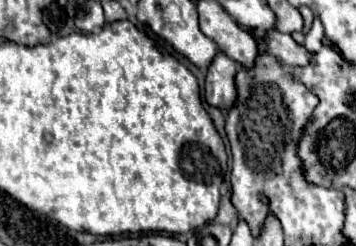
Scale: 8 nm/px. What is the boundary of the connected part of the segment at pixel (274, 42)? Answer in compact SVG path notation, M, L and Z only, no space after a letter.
M270 29L264 35L264 43L266 43L266 51L270 55L274 55L282 63L288 63L290 67L306 65L306 61L308 61L308 51L302 45L298 45L288 33Z

